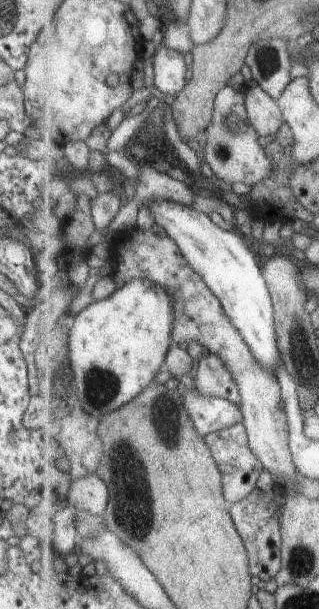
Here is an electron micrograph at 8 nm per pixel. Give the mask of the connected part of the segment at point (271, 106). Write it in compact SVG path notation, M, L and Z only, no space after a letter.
M254 81L246 83L249 121L260 130L260 134L280 134L287 124L284 109L279 99L274 98L262 85Z

